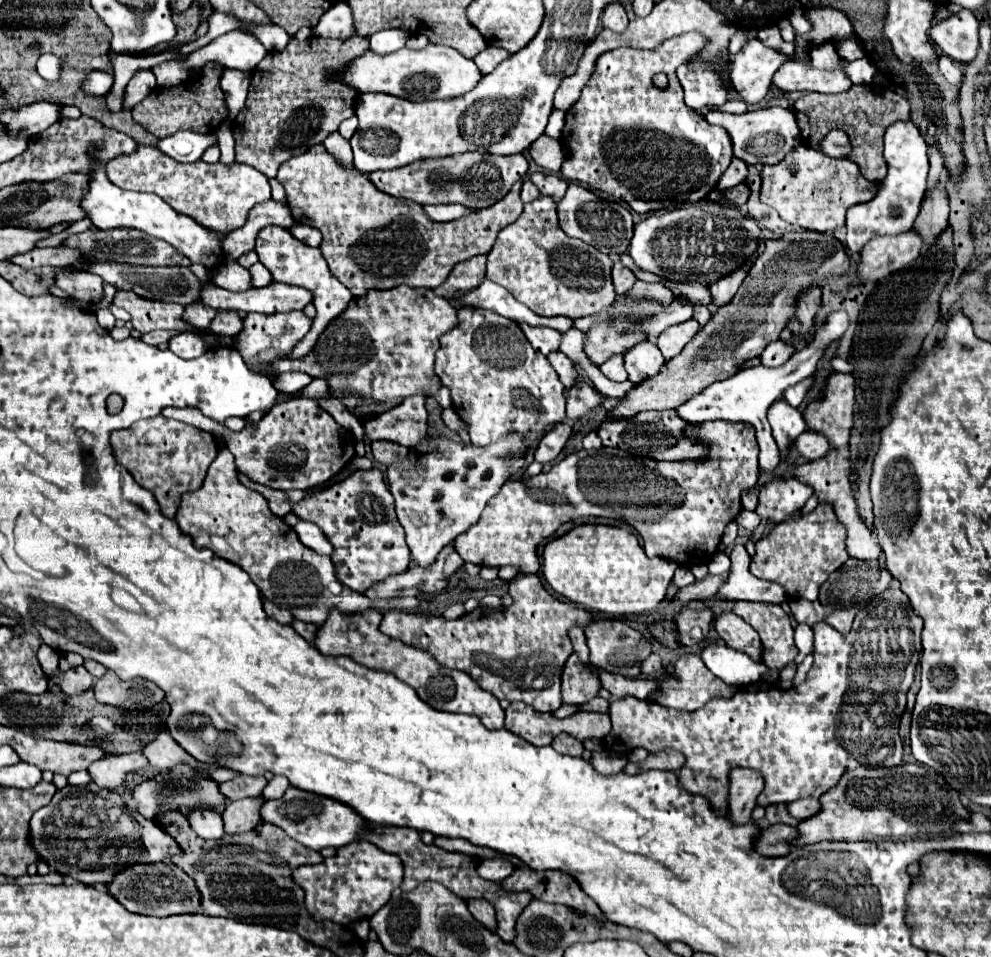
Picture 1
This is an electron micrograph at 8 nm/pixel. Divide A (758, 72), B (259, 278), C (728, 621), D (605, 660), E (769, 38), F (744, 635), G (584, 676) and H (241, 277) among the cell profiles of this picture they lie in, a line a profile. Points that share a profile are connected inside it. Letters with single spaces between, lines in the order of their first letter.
A
B
C F
D
E
G
H

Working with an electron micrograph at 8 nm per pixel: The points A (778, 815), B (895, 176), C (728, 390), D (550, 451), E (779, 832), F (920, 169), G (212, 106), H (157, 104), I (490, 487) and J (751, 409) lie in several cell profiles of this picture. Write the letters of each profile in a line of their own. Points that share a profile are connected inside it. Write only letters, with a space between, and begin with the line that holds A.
A
B F
C J
D
E
G H
I

